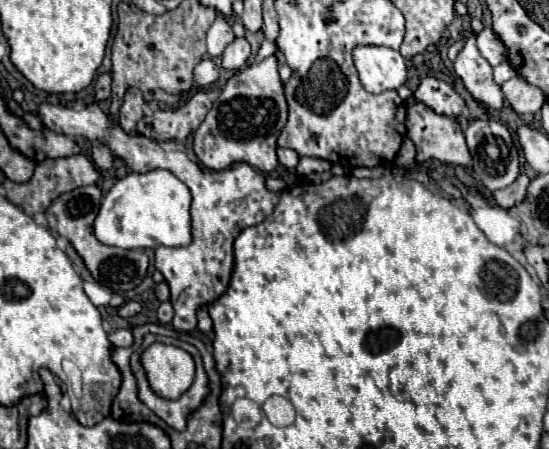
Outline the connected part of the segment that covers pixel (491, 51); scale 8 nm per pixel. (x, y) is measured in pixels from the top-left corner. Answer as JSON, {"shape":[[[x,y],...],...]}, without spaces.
{"shape":[[[484,28],[478,34],[478,48],[480,48],[482,56],[486,58],[492,67],[497,66],[506,59],[504,44],[496,38],[496,34],[490,28]]]}

